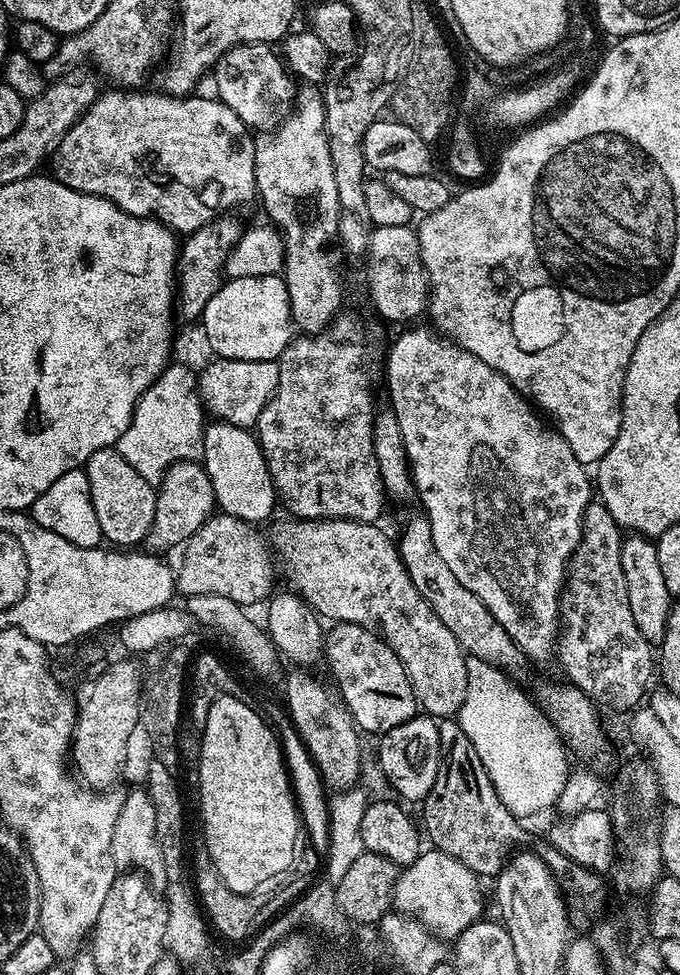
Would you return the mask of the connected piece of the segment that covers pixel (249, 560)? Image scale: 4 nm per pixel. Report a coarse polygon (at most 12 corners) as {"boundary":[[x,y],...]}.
{"boundary":[[213,514],[183,545],[175,587],[241,606],[274,591],[253,525]]}

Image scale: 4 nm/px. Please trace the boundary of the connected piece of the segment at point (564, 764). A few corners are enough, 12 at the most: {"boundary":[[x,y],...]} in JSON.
{"boundary":[[466,655],[458,723],[502,806],[557,803],[556,729],[490,662]]}

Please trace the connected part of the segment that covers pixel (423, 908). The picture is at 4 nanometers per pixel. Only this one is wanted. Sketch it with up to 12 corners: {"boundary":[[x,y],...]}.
{"boundary":[[424,850],[392,908],[452,942],[485,915],[481,877]]}

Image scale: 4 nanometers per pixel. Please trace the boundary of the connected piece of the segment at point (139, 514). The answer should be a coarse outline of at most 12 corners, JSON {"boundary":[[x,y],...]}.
{"boundary":[[115,447],[86,471],[112,546],[147,541],[157,489]]}

